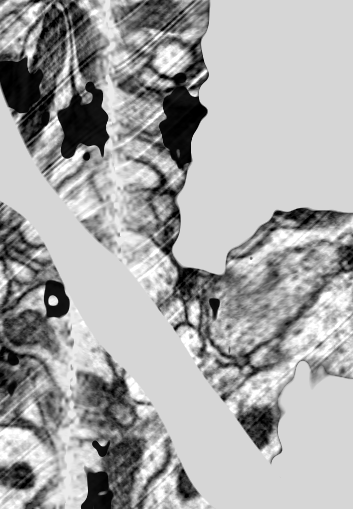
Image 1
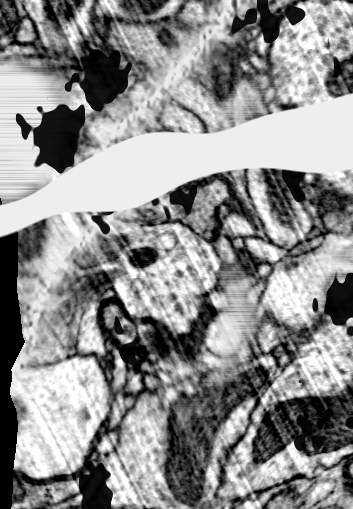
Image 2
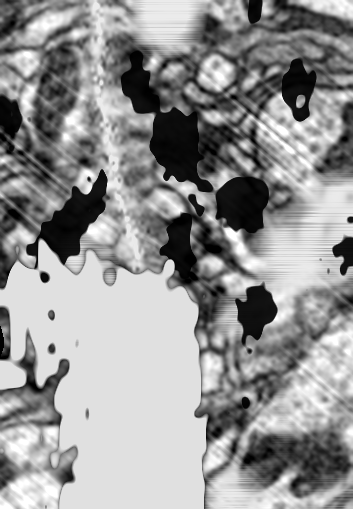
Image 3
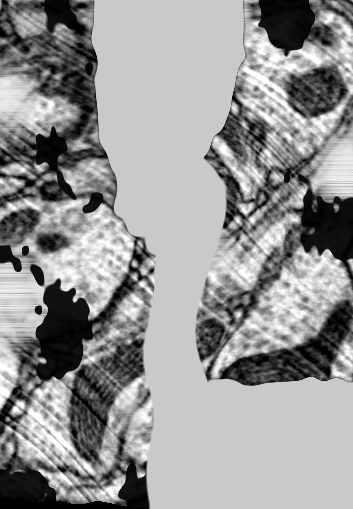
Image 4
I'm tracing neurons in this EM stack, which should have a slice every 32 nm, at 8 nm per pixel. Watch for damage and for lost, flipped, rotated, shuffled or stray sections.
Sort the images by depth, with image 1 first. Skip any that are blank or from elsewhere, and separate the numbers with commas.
1, 3, 2, 4

